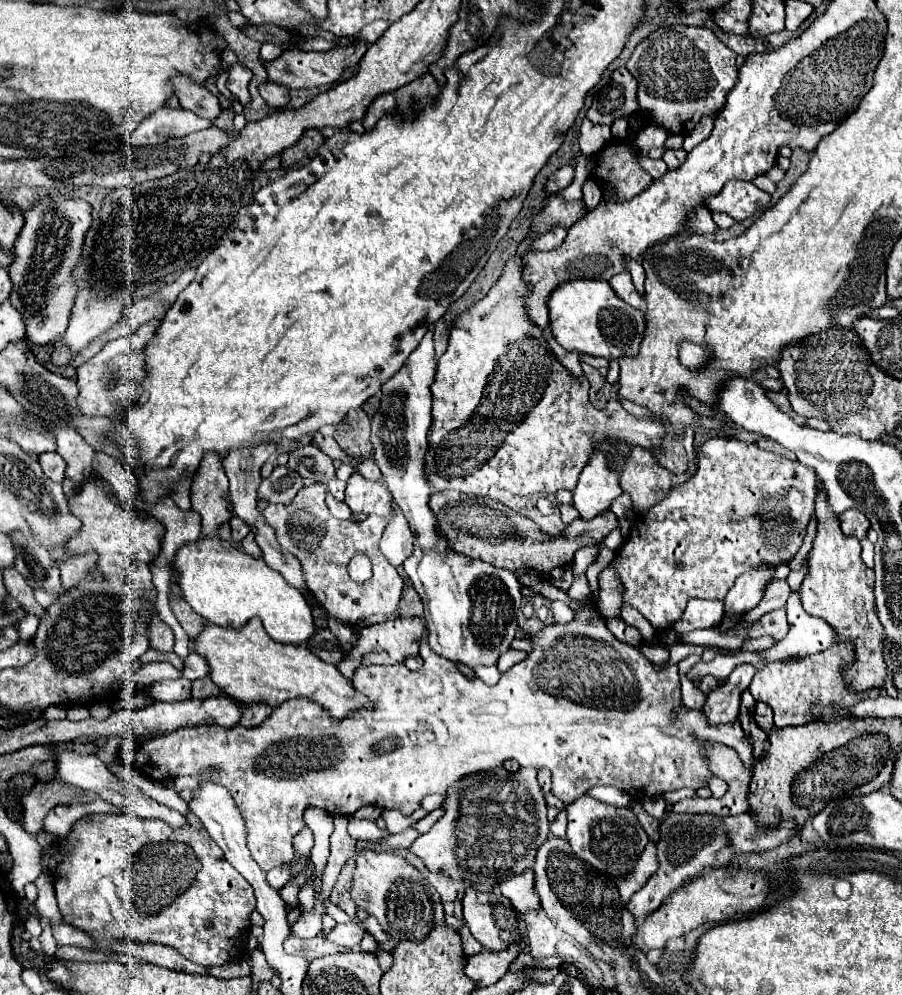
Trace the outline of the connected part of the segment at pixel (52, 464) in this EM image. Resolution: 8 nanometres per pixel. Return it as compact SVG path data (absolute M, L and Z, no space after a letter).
M51 451L51 453L41 453L41 455L39 455L39 465L43 467L43 473L45 473L51 481L57 481L57 483L63 481L67 463L65 463L55 451Z

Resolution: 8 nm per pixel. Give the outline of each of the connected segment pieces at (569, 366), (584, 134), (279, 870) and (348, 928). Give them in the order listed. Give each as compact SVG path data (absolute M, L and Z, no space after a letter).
M549 335L547 341L549 341L549 345L551 345L551 349L553 349L555 357L557 357L557 361L559 361L567 371L571 371L573 377L581 377L581 375L583 375L583 369L581 369L579 353L577 353L577 351L565 351L565 349L555 341L553 335Z
M583 123L579 129L579 147L583 155L593 155L603 149L603 143L609 143L613 139L611 129L607 125L593 125Z
M275 867L267 873L267 883L271 883L271 887L277 887L277 891L289 881L289 869L287 867Z
M345 923L345 925L335 925L327 935L325 939L329 939L331 943L337 943L339 947L347 947L347 949L353 949L359 945L359 941L363 939L363 927L355 925L355 923Z

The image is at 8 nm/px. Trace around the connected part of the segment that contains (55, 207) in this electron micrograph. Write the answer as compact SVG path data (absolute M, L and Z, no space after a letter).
M67 199L67 201L57 201L57 203L43 201L25 213L25 225L15 241L15 247L13 247L13 253L15 253L13 263L7 267L11 283L13 283L13 291L11 291L9 301L23 315L23 321L27 323L27 339L35 345L53 343L67 329L71 307L75 301L75 287L71 281L71 269L79 261L83 235L89 229L89 225L91 225L91 205L83 199Z

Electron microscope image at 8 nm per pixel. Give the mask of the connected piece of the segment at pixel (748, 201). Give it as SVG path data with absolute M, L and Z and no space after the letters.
M731 181L725 183L719 195L711 195L703 203L709 211L723 211L729 213L735 221L741 221L751 217L755 211L763 209L765 203L769 203L769 199L771 195L757 189L749 181Z

